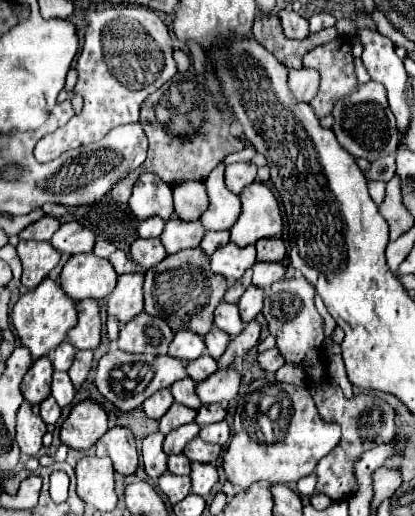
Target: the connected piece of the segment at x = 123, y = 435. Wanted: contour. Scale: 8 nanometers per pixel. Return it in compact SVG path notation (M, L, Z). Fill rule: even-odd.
M111 427L97 443L95 443L97 457L109 457L113 467L121 475L133 475L137 469L137 449L135 437L125 427Z

